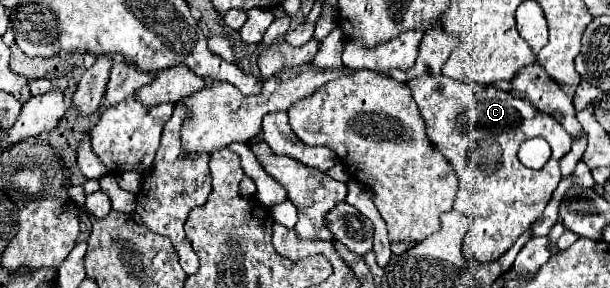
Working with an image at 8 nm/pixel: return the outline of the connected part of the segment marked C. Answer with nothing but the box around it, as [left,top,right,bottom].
[290,30,572,264]

